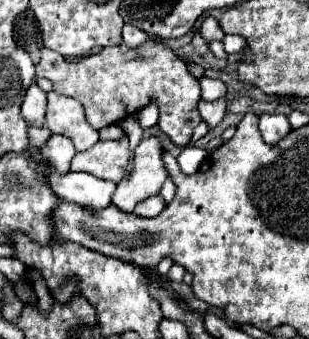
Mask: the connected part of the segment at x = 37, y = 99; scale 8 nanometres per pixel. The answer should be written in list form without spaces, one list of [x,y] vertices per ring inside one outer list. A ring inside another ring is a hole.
[[[31,84],[21,106],[23,118],[29,122],[29,126],[43,126],[45,110],[47,110],[47,94],[37,84]]]

